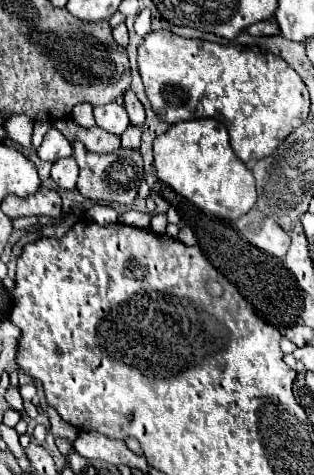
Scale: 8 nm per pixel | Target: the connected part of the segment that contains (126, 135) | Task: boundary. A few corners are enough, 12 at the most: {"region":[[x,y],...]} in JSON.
{"region":[[130,125],[124,131],[122,147],[138,149],[140,147],[140,129]]}

